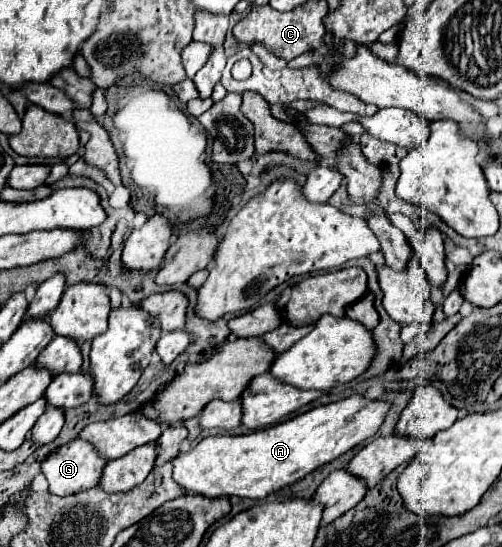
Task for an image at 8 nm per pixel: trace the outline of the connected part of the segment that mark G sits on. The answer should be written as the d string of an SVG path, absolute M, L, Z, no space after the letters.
M82 439L58 447L44 463L42 473L48 479L50 493L58 497L76 495L96 487L102 477L106 459Z

